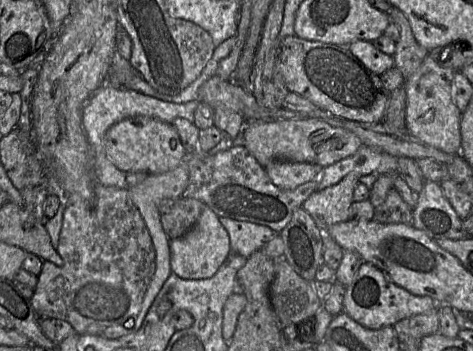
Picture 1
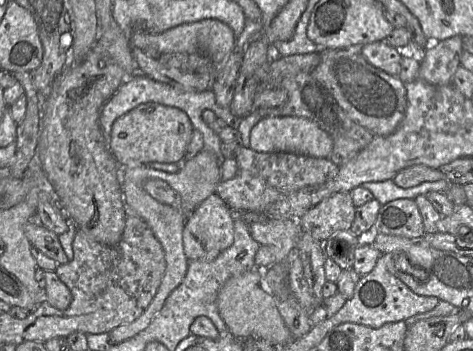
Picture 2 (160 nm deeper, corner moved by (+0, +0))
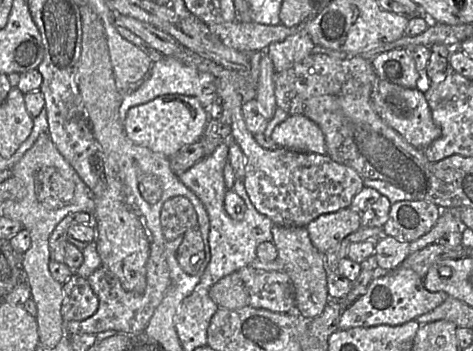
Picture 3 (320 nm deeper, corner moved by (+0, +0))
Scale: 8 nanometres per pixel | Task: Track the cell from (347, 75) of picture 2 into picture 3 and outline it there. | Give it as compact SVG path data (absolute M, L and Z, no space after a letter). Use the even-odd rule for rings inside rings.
M378 79L371 94L371 102L383 121L417 149L425 149L442 134L441 128L432 118L431 109L424 94L416 88L405 88Z

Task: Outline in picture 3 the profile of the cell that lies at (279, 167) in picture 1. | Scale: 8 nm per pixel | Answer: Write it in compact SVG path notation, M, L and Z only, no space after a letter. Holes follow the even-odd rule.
M215 78L218 101L228 109L232 117L231 140L238 144L246 159L243 183L251 202L257 211L274 222L275 225L288 227L306 227L321 215L334 213L351 206L354 196L363 188L363 178L351 167L337 163L326 154L295 152L285 148L267 150L262 148L246 127L242 105L244 90L221 78Z

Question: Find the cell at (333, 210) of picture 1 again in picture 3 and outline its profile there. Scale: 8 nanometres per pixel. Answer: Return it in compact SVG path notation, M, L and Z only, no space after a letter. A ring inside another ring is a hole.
M348 207L334 213L321 215L305 228L315 248L325 254L360 227L361 213Z

